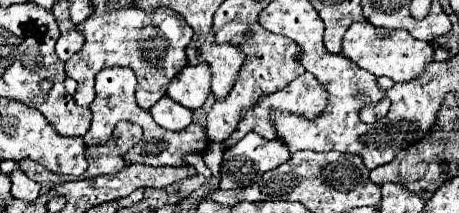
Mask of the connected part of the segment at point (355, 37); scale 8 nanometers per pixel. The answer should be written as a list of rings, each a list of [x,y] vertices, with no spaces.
[[[353,22],[343,36],[343,52],[345,58],[353,60],[359,68],[375,74],[389,76],[395,82],[417,80],[425,74],[427,64],[433,62],[433,48],[429,42],[415,40],[407,30],[393,30],[389,34],[381,34],[381,28],[369,22]]]

